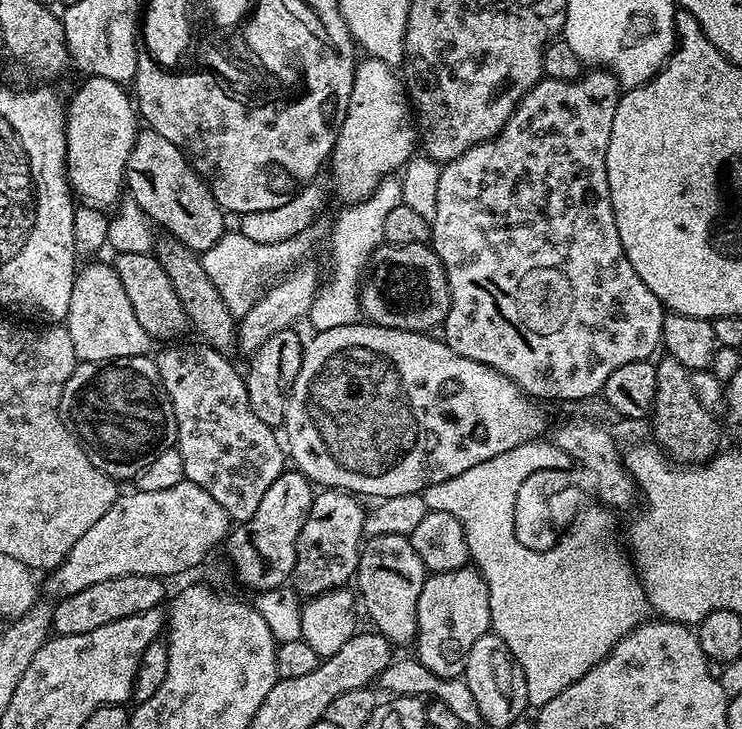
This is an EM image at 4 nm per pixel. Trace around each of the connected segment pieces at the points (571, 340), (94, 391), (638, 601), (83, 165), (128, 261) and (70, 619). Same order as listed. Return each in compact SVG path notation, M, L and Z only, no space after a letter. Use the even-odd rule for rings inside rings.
M588 70L576 80L549 80L547 78L541 78L541 80L520 99L520 105L514 110L514 114L510 114L506 126L502 126L502 130L497 136L492 136L486 142L482 142L478 146L466 150L466 154L462 154L456 160L452 160L450 163L443 165L440 169L437 210L435 211L434 218L430 221L432 225L430 247L438 254L442 266L446 270L448 285L450 286L450 298L452 299L452 309L449 310L448 317L444 319L443 322L446 330L444 343L452 347L458 354L462 354L462 358L470 358L474 362L480 362L496 372L502 373L503 376L515 382L522 391L528 393L529 396L540 402L545 402L544 400L588 400L595 392L597 395L597 393L603 389L606 378L610 378L610 374L614 374L614 370L618 370L618 366L626 366L626 362L638 362L639 360L649 359L649 357L653 355L651 352L654 351L655 348L659 349L661 347L660 335L662 334L662 322L666 315L666 309L664 305L660 303L660 299L650 290L650 286L646 286L646 282L642 282L642 278L638 278L634 266L630 266L630 258L626 258L626 250L622 250L622 238L618 238L618 222L614 218L614 206L610 198L610 182L606 174L606 150L610 146L610 126L614 126L614 110L618 110L621 92L622 89L619 82L616 81L615 76L607 70Z
M148 354L143 356L127 356L126 358L118 358L117 360L106 360L103 364L95 364L94 362L77 363L76 369L70 374L70 378L66 382L66 386L60 395L60 411L65 421L70 422L73 436L75 436L76 439L79 440L80 445L84 447L86 458L90 458L90 462L94 462L94 466L98 466L98 470L102 470L107 476L112 477L112 479L117 482L123 482L123 480L130 478L132 480L138 477L160 454L171 449L176 443L174 406L162 386L162 378L158 374L158 366L156 365L155 359Z
M533 442L531 444L523 444L522 446L514 446L514 450L506 450L506 454L498 454L494 458L490 458L486 462L478 462L478 466L470 466L470 470L462 470L462 474L458 474L454 478L450 478L446 482L438 482L434 486L424 489L422 499L424 499L424 508L427 511L448 511L462 524L462 530L465 531L466 542L469 544L469 557L477 572L484 577L488 584L488 593L490 594L490 618L492 619L491 631L495 632L498 638L502 638L502 642L506 642L506 646L510 650L510 654L514 654L514 658L518 662L518 666L522 666L522 674L526 678L526 694L528 695L528 703L533 709L539 710L542 706L546 706L546 702L550 702L550 698L555 698L557 694L562 694L562 690L566 690L566 686L570 686L578 678L582 678L582 674L589 672L591 668L598 662L602 662L612 652L612 647L620 641L623 636L630 634L639 624L645 623L650 616L650 605L648 595L644 592L644 584L634 567L633 561L627 555L624 556L616 548L611 548L608 544L603 544L597 538L561 538L556 546L548 546L548 552L536 552L536 543L530 542L530 534L524 534L524 542L518 538L516 532L516 511L514 506L517 505L517 497L522 490L522 482L530 480L530 474L536 476L536 472L542 471L545 474L547 469L559 465L562 459L562 453L555 444L547 442Z
M89 76L83 82L66 104L68 182L85 205L108 210L121 203L120 191L123 193L126 188L128 159L138 131L138 112L133 97L124 93L125 85L97 76Z
M143 252L142 254L117 253L112 265L118 274L119 281L125 287L126 296L134 308L134 314L137 315L138 322L146 330L148 336L157 341L164 340L160 342L168 342L181 337L178 335L185 329L187 330L189 320L159 257L149 252Z
M123 576L110 578L106 582L94 582L94 586L78 590L78 594L70 594L55 601L52 632L58 636L86 634L89 630L98 630L98 626L159 609L160 599L164 596L164 584L165 581L159 576Z

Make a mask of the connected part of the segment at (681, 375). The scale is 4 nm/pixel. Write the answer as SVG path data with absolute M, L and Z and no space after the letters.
M667 354L661 355L661 357L661 360L655 361L656 393L654 394L654 406L650 417L650 425L652 424L651 439L664 449L664 454L669 460L681 466L707 464L722 448L722 444L720 444L721 421L719 424L713 412L706 410L706 406L702 406L702 402L698 402L698 398L694 394L694 386L690 386L688 381L690 373L687 368L682 366L682 362L676 361L673 356Z

